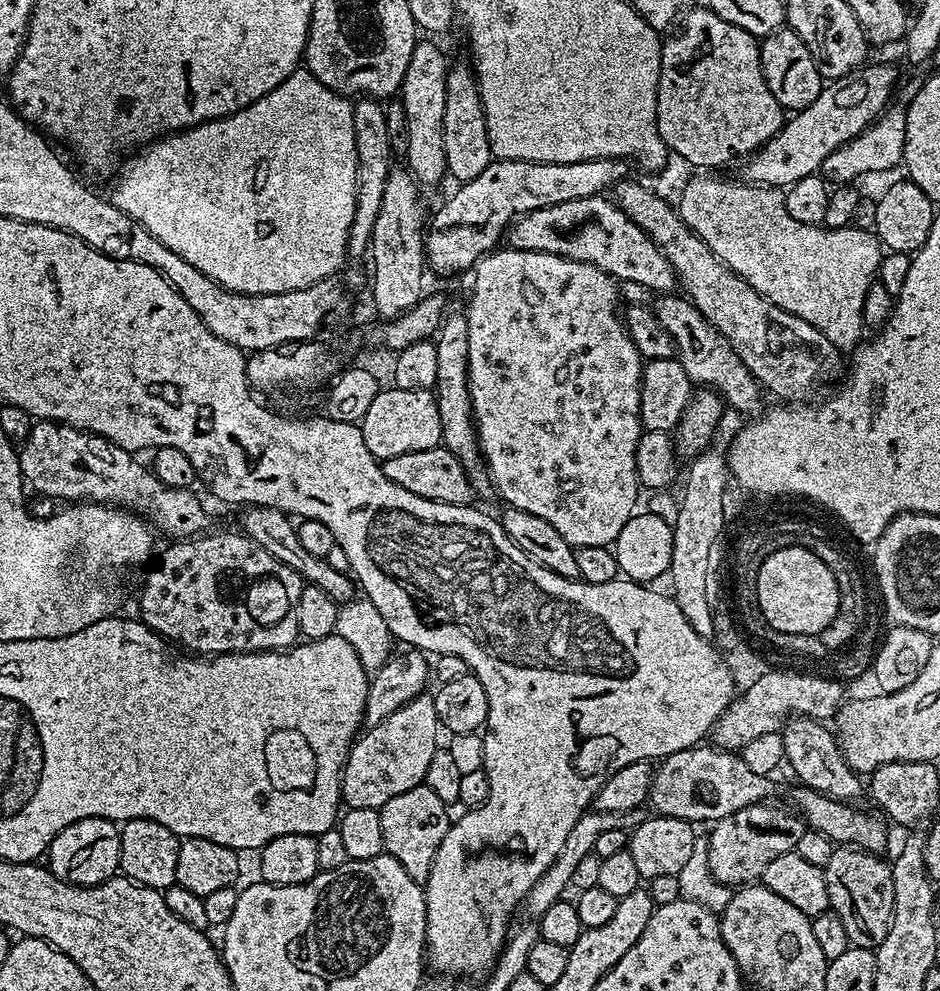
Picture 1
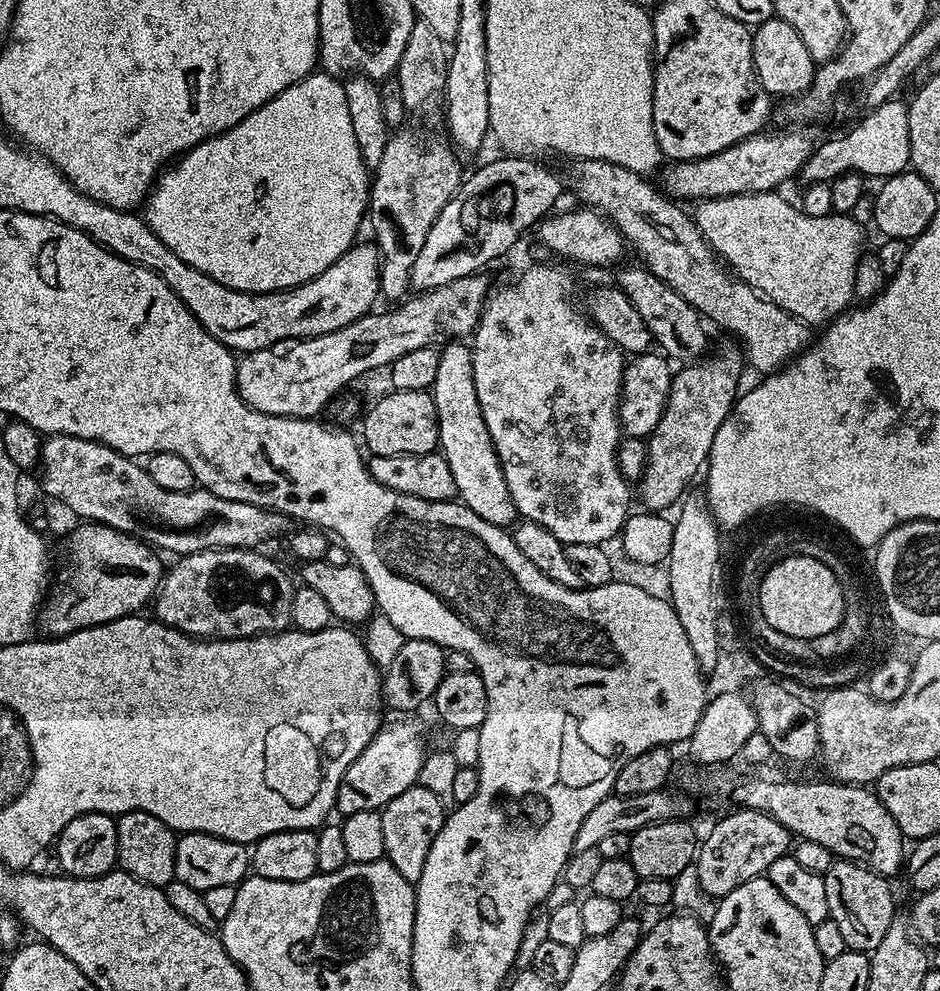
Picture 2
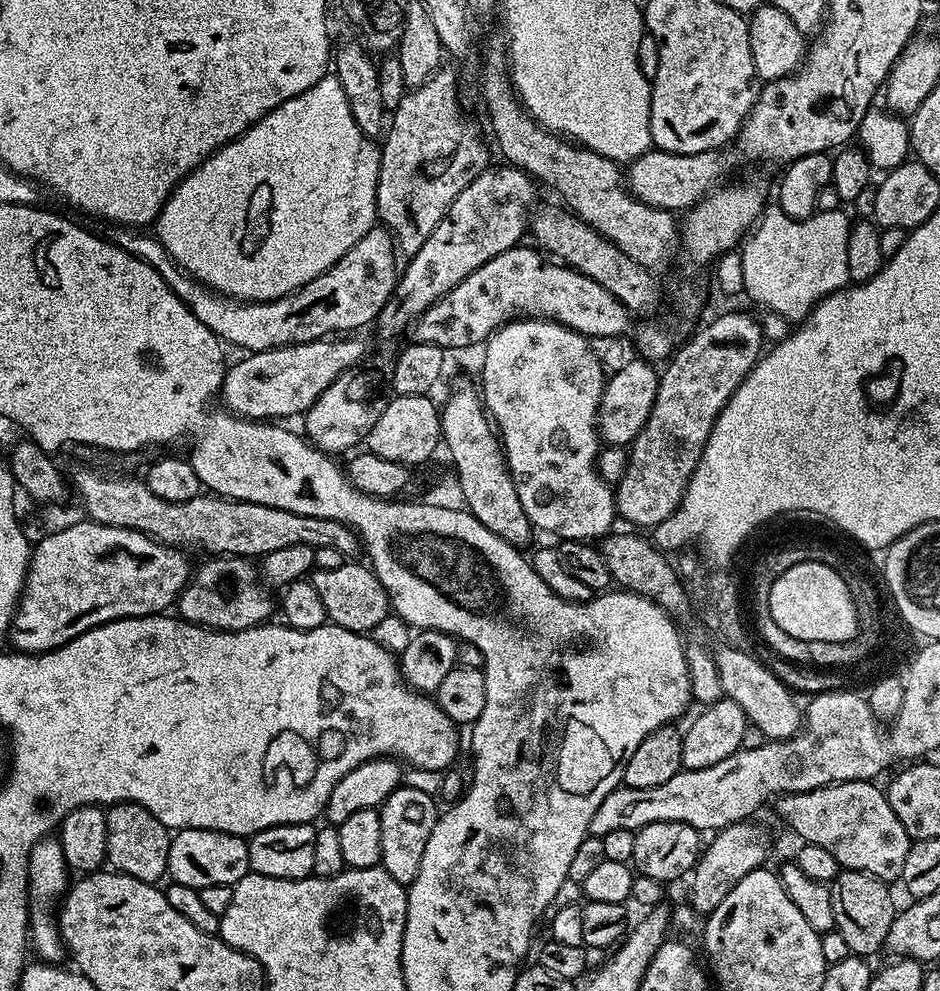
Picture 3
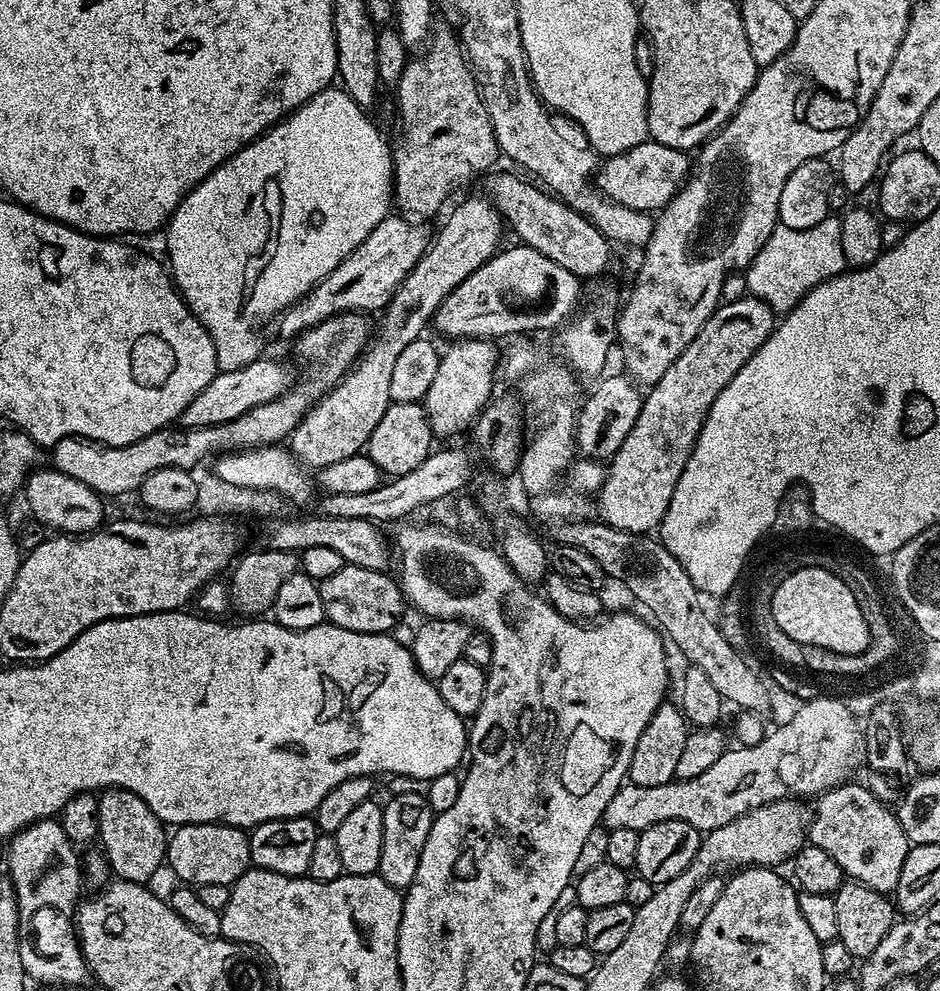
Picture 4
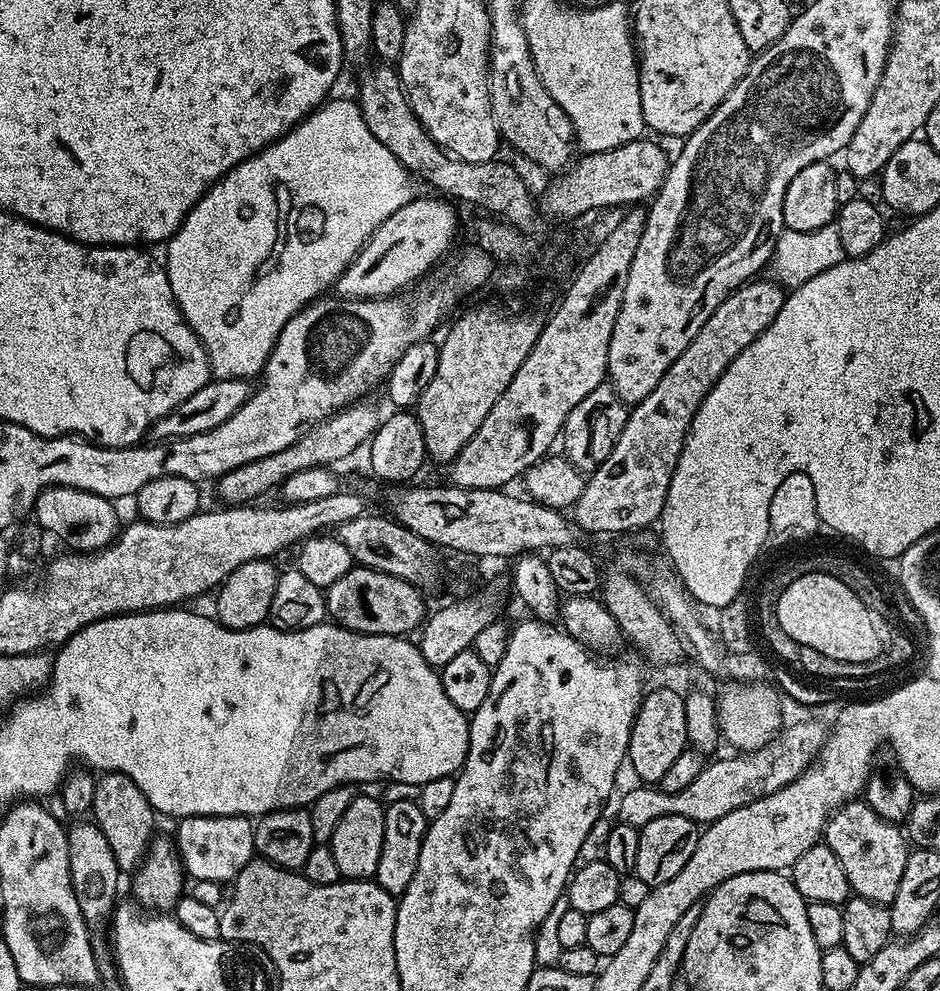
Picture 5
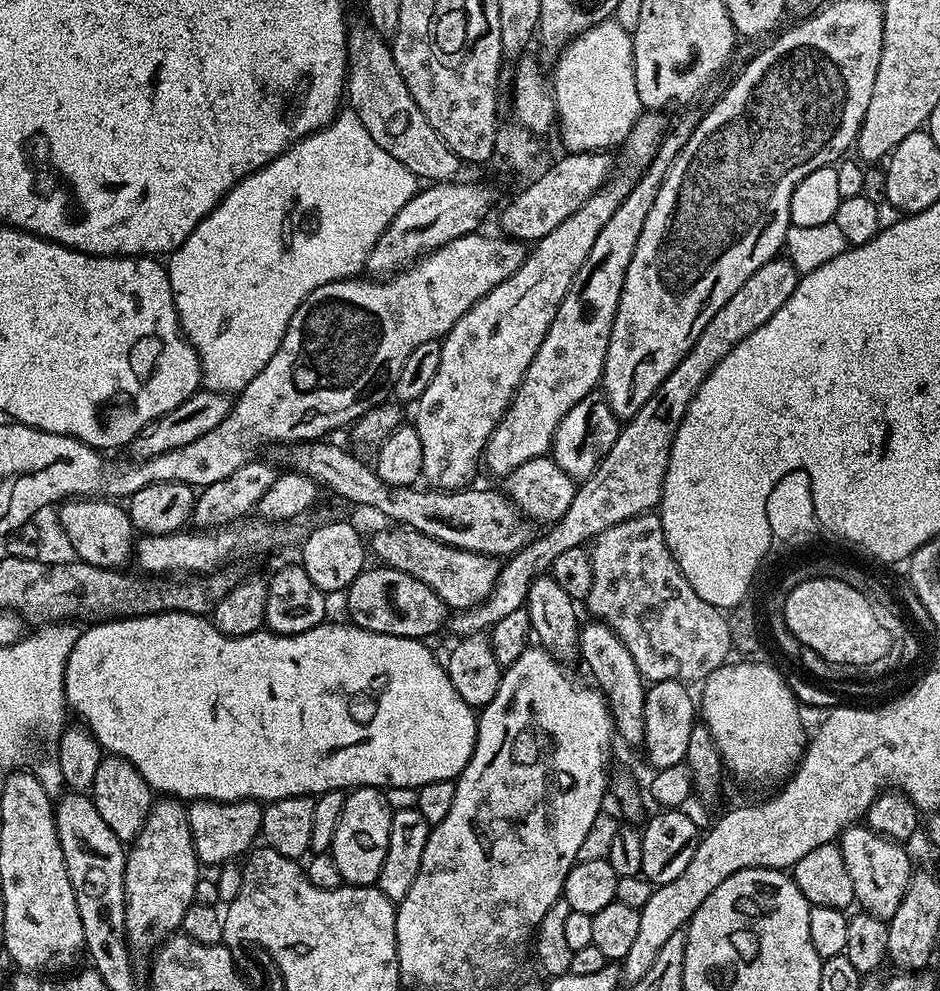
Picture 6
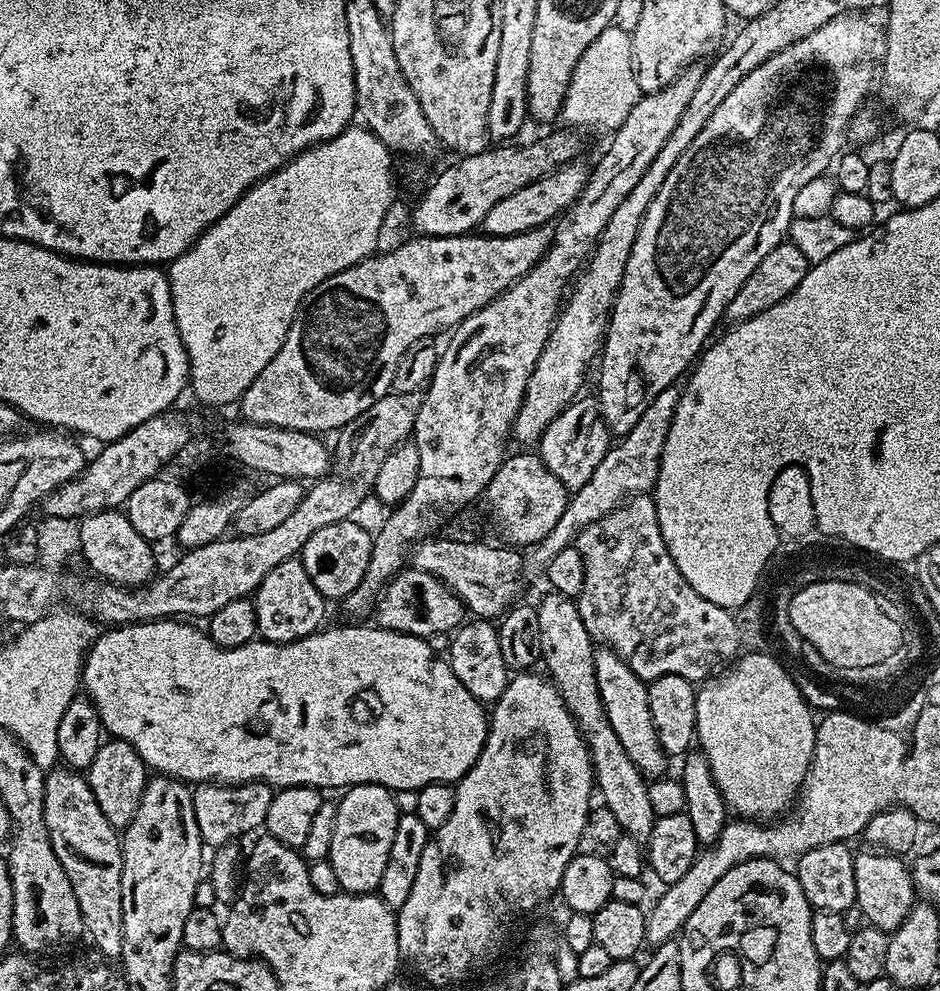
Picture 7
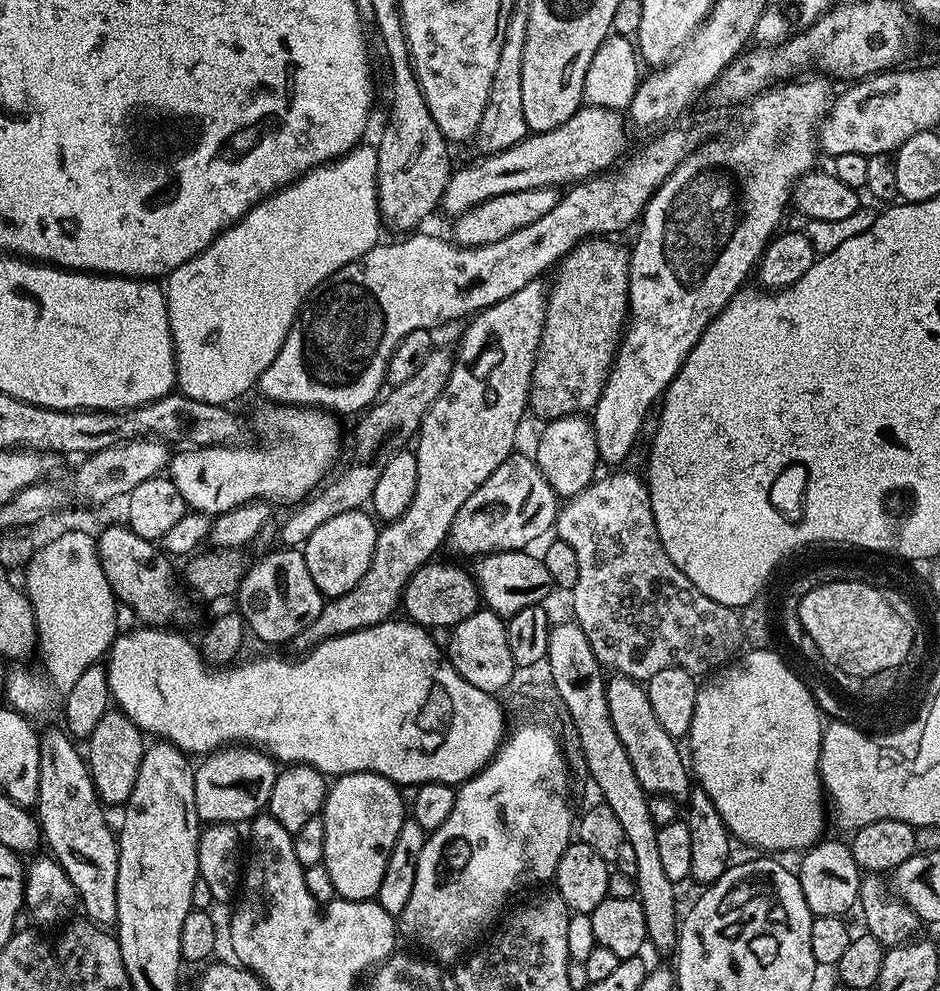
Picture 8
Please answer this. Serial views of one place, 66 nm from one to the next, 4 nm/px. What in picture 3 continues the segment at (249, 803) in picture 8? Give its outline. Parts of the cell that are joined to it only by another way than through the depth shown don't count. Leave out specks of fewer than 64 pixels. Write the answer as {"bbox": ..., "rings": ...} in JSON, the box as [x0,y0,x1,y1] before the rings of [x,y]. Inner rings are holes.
{"bbox":[167,828,250,890],"rings":[[[182,828],[172,836],[167,875],[173,884],[190,886],[197,890],[206,886],[233,885],[249,870],[250,854],[245,837],[209,828]]]}

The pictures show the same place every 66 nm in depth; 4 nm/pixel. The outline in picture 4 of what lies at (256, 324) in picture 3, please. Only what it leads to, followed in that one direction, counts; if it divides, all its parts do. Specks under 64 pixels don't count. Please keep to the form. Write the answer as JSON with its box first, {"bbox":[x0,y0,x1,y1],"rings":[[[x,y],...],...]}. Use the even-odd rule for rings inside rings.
{"bbox":[278,214,430,338],"rings":[[[400,214],[385,216],[342,263],[322,278],[322,282],[315,284],[301,300],[280,313],[278,323],[281,334],[295,338],[307,328],[318,326],[318,322],[340,312],[373,314],[383,310],[428,248],[430,232],[420,224],[423,223],[413,222]]]}

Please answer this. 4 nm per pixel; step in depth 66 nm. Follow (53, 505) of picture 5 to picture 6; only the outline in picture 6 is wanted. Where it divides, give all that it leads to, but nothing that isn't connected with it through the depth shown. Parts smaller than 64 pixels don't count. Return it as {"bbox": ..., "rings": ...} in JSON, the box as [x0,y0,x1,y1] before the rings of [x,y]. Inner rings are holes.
{"bbox":[59,498,134,569],"rings":[[[68,498],[59,505],[60,528],[73,548],[75,559],[83,560],[86,564],[93,564],[99,568],[123,569],[127,560],[134,556],[134,529],[132,519],[128,516],[128,509],[123,503],[112,498]]]}

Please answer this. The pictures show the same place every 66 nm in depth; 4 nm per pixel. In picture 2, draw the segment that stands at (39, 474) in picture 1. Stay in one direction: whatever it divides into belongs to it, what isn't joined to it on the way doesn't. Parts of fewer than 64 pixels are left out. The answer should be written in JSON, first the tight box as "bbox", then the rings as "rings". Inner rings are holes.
{"bbox":[38,437,294,557],"rings":[[[47,437],[40,445],[38,470],[44,473],[48,491],[72,504],[89,522],[126,532],[161,553],[176,552],[177,557],[211,548],[259,549],[275,536],[287,537],[294,528],[293,521],[280,512],[218,498],[199,486],[190,492],[162,490],[143,463],[96,440]]]}

